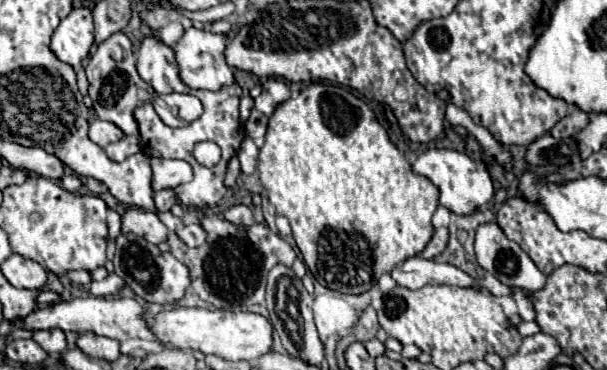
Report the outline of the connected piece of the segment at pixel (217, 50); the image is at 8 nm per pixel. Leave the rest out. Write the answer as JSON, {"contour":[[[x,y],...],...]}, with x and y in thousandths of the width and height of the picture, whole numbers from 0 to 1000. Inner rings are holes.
{"contour":[[[311,76],[305,81],[301,103],[285,124],[288,141],[288,168],[295,184],[295,211],[311,232],[311,238],[331,238],[331,243],[361,243],[367,227],[384,227],[384,189],[371,173],[367,162],[367,92],[348,92],[338,81]]]}

